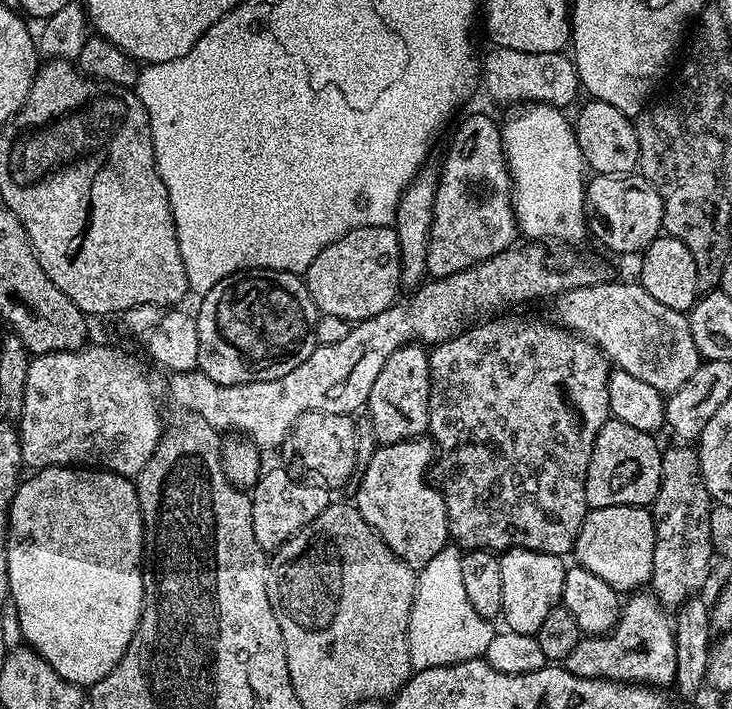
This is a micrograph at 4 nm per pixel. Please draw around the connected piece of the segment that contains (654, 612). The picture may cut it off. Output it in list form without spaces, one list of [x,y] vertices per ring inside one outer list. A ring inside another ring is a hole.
[[[640,590],[623,601],[620,617],[612,631],[606,632],[602,636],[585,635],[578,642],[578,646],[574,646],[574,650],[570,650],[570,654],[566,654],[562,667],[578,678],[615,680],[617,684],[646,684],[649,686],[668,684],[668,686],[672,686],[676,683],[675,637],[673,621],[663,604],[660,604],[659,598],[654,596],[651,591]]]

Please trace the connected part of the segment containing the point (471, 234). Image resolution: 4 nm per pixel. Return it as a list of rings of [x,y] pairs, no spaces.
[[[468,116],[456,128],[452,141],[448,144],[448,153],[444,156],[444,165],[439,165],[438,179],[436,181],[436,201],[432,204],[432,225],[428,228],[428,249],[426,250],[427,275],[432,278],[458,274],[470,266],[480,264],[484,260],[494,258],[500,252],[513,247],[518,240],[518,229],[516,226],[516,212],[512,208],[512,176],[508,172],[508,163],[504,157],[504,137],[499,123],[495,124],[488,116]]]

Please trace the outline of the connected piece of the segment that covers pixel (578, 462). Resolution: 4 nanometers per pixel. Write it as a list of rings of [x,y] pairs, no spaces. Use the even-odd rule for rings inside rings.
[[[508,316],[505,320],[488,320],[485,324],[477,323],[475,326],[465,327],[463,332],[453,336],[451,340],[441,340],[428,352],[429,360],[429,378],[431,380],[431,388],[429,390],[429,424],[427,431],[430,433],[430,439],[434,445],[435,451],[438,453],[438,468],[440,464],[440,472],[444,475],[444,481],[438,484],[441,492],[444,493],[444,501],[446,502],[446,514],[448,515],[448,535],[461,549],[470,548],[487,548],[489,552],[503,554],[510,548],[525,548],[526,550],[534,550],[542,554],[550,554],[561,558],[567,557],[576,547],[576,539],[580,533],[580,527],[585,516],[588,515],[590,509],[586,502],[586,474],[588,473],[588,459],[592,453],[592,447],[596,441],[598,430],[602,430],[602,426],[610,418],[608,410],[608,373],[610,371],[610,361],[607,356],[601,352],[597,344],[592,344],[584,339],[583,336],[577,336],[574,332],[569,332],[567,328],[557,326],[555,323],[543,324],[540,320],[523,320],[520,316]]]

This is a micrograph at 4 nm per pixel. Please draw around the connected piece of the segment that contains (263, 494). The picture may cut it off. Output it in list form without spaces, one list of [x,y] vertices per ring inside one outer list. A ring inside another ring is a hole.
[[[287,467],[272,468],[263,473],[250,489],[252,497],[252,525],[254,538],[265,553],[271,554],[284,545],[298,530],[305,528],[330,503],[329,489],[320,484],[309,484],[297,478]]]

